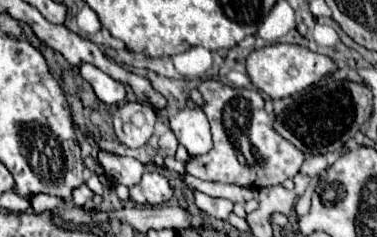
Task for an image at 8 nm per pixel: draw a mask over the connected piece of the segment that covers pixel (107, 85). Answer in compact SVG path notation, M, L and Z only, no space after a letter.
M84 63L80 67L80 75L94 87L94 93L98 95L100 101L104 101L108 105L114 105L114 103L124 101L124 97L126 97L124 85L118 83L118 81L114 81L104 71L100 71L96 67L90 67L90 63Z

